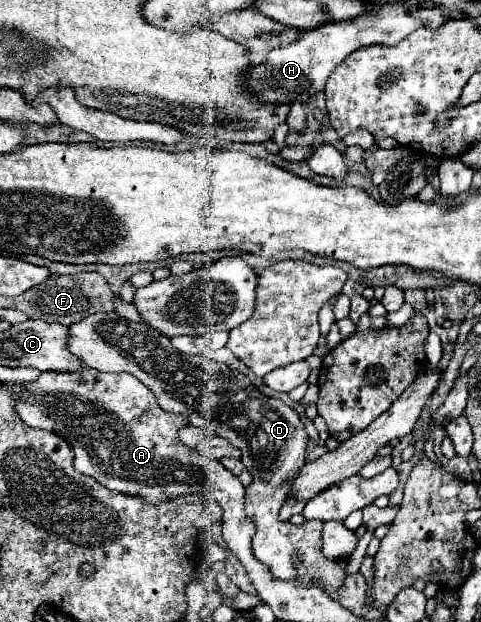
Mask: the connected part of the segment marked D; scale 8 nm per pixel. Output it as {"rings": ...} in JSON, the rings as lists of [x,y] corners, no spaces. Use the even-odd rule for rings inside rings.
{"rings":[[[100,312],[84,318],[82,322],[76,322],[68,326],[68,338],[66,346],[76,358],[80,358],[88,368],[96,368],[100,372],[128,372],[136,376],[142,384],[146,384],[158,398],[158,404],[162,410],[168,410],[172,414],[182,414],[190,420],[192,426],[204,426],[212,428],[220,438],[226,438],[232,446],[242,450],[242,462],[244,466],[254,474],[254,482],[246,488],[246,514],[256,524],[256,534],[252,538],[252,552],[256,560],[260,560],[264,566],[268,566],[274,580],[298,580],[300,586],[312,586],[312,582],[318,582],[324,586],[326,594],[334,600],[338,600],[338,590],[344,586],[346,580],[346,566],[348,560],[336,560],[326,558],[322,554],[322,522],[320,524],[286,524],[278,518],[278,510],[282,508],[290,478],[304,466],[306,462],[306,446],[308,446],[308,434],[304,430],[304,424],[296,410],[286,406],[282,400],[268,398],[260,394],[252,384],[250,378],[244,376],[238,370],[232,370],[224,364],[218,364],[214,360],[202,360],[200,356],[182,354],[172,344],[170,338],[160,334],[154,328],[148,328],[146,324],[134,324],[126,318],[118,316],[116,312]]]}

